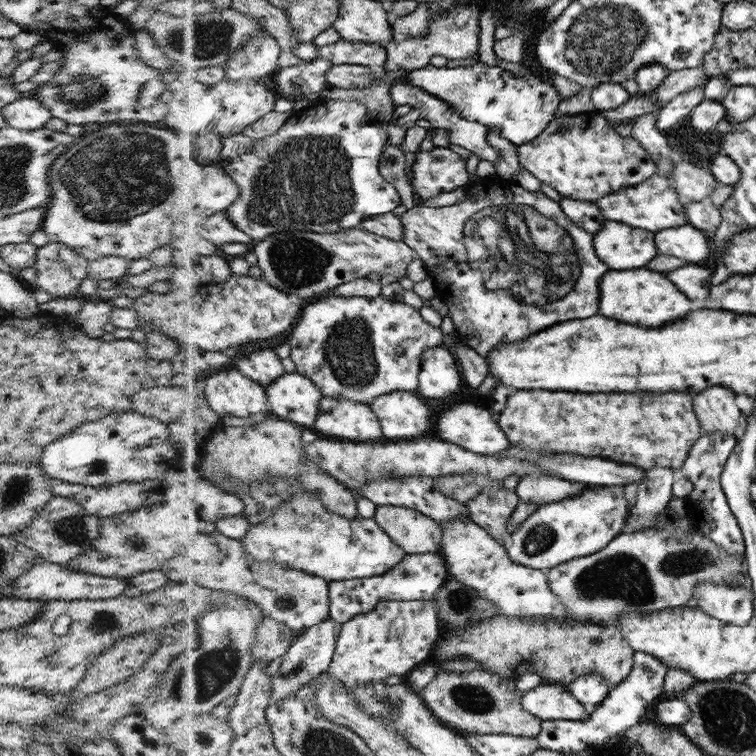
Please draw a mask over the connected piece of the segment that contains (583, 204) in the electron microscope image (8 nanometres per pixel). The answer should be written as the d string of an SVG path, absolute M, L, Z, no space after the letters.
M562 197L559 204L568 219L575 221L576 224L580 224L580 226L582 226L583 229L587 229L588 232L600 230L602 222L607 220L607 218L603 216L602 209L595 202Z

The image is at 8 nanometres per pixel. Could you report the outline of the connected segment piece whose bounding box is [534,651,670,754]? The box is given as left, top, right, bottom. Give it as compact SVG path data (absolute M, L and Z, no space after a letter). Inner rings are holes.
M635 651L634 659L631 674L622 683L611 687L602 704L593 708L592 716L584 720L543 721L542 730L534 737L540 748L570 754L588 751L595 745L604 748L610 738L622 736L628 728L640 723L648 708L664 698L664 680L670 668L652 653Z

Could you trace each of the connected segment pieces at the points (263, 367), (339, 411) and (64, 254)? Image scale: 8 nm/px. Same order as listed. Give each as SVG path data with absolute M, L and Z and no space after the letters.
M277 349L254 352L248 358L240 360L237 368L244 375L252 377L265 387L274 384L276 379L287 373L286 365L284 365L282 356L277 352Z
M324 397L314 430L326 438L378 442L384 440L383 425L371 405L344 397Z
M48 242L36 253L35 288L47 291L55 299L78 297L80 284L88 274L88 263L84 255L65 244Z

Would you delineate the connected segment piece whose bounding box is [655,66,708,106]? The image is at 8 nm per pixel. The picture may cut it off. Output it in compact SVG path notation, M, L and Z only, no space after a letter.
M702 66L680 71L671 71L671 74L655 89L657 103L667 105L672 99L694 87L707 83L706 70Z

